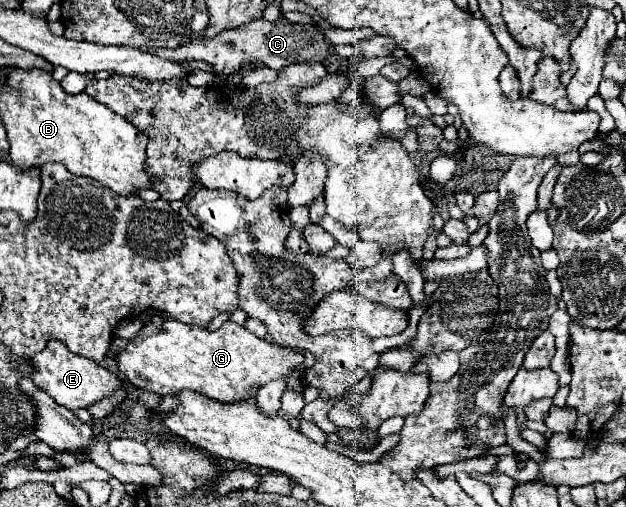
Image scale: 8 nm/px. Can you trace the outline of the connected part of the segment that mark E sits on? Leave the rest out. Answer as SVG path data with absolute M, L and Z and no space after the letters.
M49 341L41 353L31 357L31 361L37 367L37 373L31 377L35 385L67 409L77 409L77 407L87 409L93 403L113 395L121 387L121 381L115 373L107 371L105 367L97 365L87 357L71 353L61 341Z

